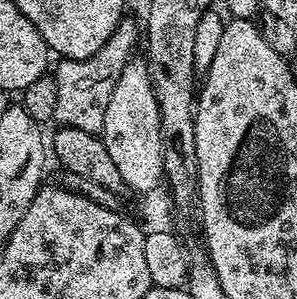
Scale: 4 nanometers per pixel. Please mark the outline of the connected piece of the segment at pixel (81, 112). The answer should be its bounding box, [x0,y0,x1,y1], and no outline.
[53,20,140,134]

